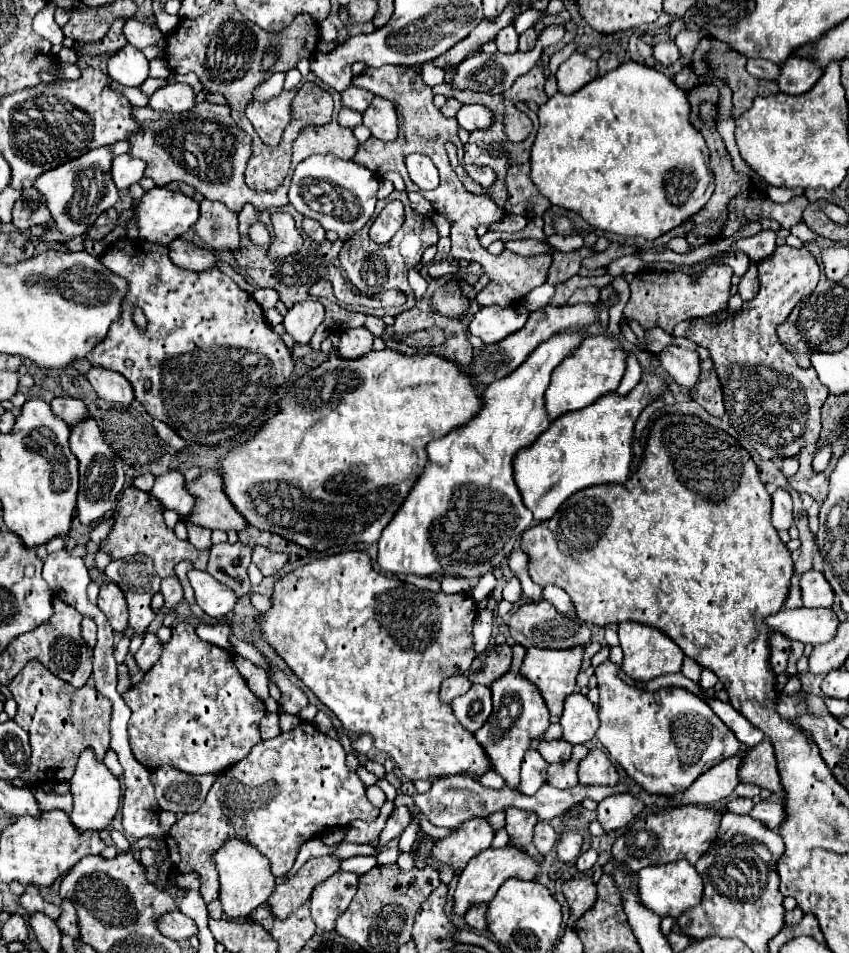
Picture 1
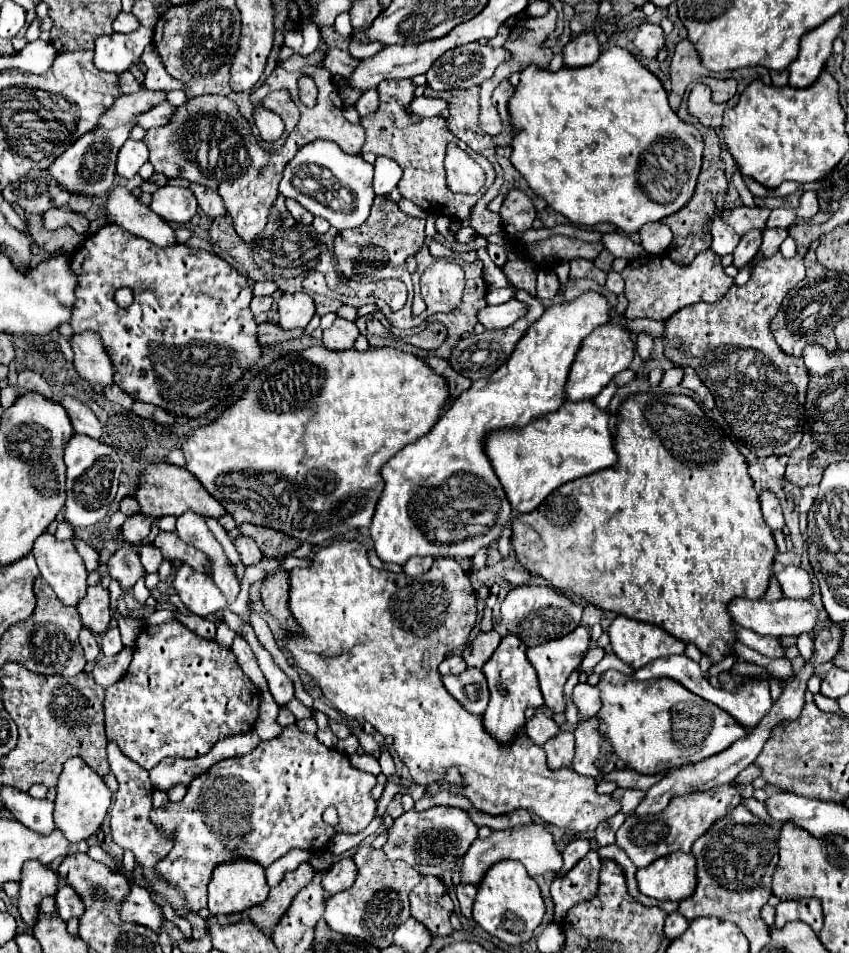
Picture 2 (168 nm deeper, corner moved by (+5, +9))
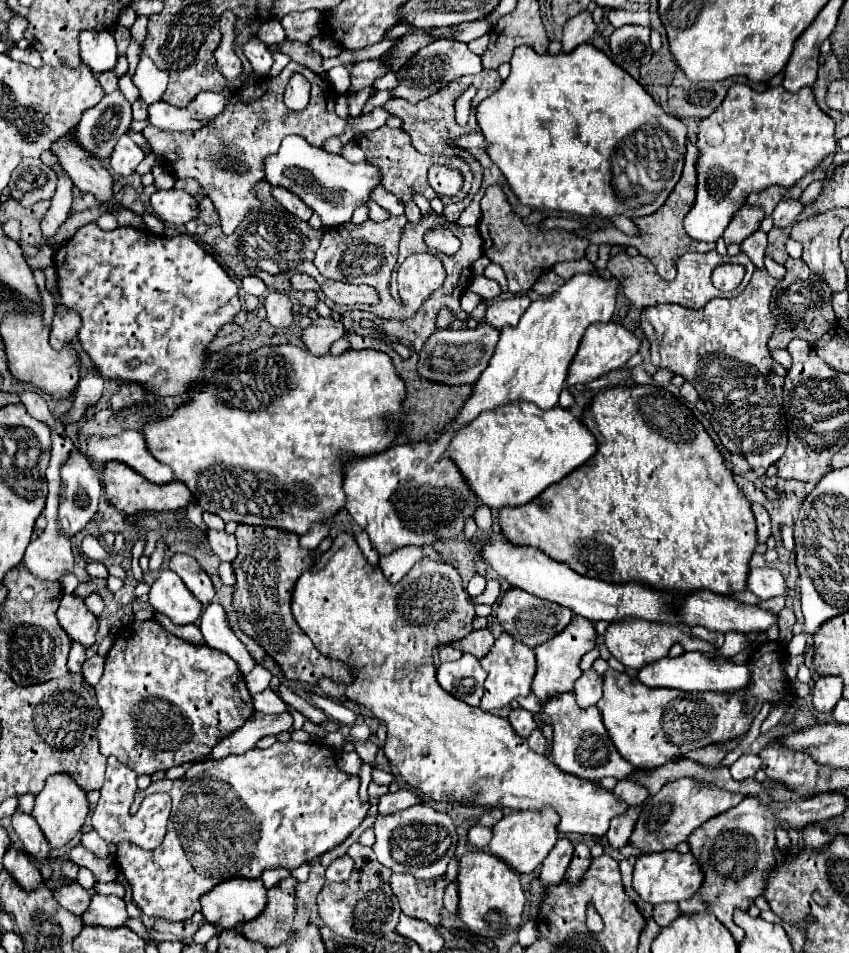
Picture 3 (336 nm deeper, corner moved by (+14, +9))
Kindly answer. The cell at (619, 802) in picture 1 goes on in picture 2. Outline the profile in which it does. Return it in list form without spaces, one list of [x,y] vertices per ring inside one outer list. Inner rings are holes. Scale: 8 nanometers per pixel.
[[[615,789],[613,791],[613,801],[617,801],[619,805],[621,805],[621,813],[625,813],[625,815],[631,815],[633,813],[633,809],[643,801],[643,797],[645,797],[645,793],[643,791],[639,791],[639,789]]]

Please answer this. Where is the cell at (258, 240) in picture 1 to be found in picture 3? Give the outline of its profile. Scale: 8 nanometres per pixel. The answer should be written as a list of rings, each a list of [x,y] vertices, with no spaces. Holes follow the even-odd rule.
[[[290,61],[278,77],[262,79],[260,85],[250,85],[246,89],[236,91],[230,97],[228,109],[224,109],[222,117],[212,121],[208,129],[192,131],[188,137],[188,133],[178,133],[178,131],[170,133],[148,125],[142,131],[142,135],[148,139],[152,151],[160,153],[166,165],[170,165],[172,171],[176,171],[178,179],[194,177],[200,183],[200,187],[212,199],[222,219],[222,231],[230,235],[250,213],[250,209],[260,205],[252,191],[252,185],[264,179],[264,157],[268,157],[268,153],[276,153],[276,149],[280,149],[280,143],[286,135],[292,133],[300,135],[310,145],[320,147],[328,137],[340,135],[344,131],[346,121],[334,113],[336,97],[338,93],[330,83],[326,85],[326,81],[318,77],[314,71],[310,71],[308,67]],[[294,73],[304,75],[312,85],[310,107],[296,113],[288,111],[282,101],[284,87]]]

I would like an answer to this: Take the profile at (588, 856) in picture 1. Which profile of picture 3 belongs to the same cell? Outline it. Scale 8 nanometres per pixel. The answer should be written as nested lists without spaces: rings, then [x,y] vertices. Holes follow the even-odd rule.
[[[558,839],[556,847],[550,851],[550,855],[544,859],[542,869],[540,869],[540,881],[544,885],[544,893],[542,899],[546,897],[546,887],[552,883],[560,883],[566,877],[566,869],[570,865],[572,859],[572,843],[568,839]]]

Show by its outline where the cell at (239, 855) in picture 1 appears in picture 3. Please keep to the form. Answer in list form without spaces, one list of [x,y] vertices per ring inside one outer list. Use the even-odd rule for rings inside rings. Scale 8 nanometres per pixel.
[[[236,877],[224,881],[200,899],[202,915],[220,929],[234,929],[240,923],[256,919],[266,907],[266,887],[262,881],[244,881]]]

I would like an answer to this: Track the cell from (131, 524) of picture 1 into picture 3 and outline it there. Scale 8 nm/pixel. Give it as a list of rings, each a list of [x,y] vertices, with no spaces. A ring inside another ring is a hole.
[[[176,553],[174,561],[170,561],[170,569],[178,573],[178,577],[184,581],[188,591],[202,603],[208,605],[214,597],[214,587],[210,577],[204,573],[204,569],[198,565],[198,561],[190,555]]]

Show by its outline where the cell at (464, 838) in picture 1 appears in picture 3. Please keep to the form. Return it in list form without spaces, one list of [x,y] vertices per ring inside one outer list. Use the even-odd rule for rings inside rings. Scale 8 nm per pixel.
[[[414,805],[390,815],[378,815],[374,823],[376,843],[374,853],[378,861],[392,873],[406,873],[416,879],[432,879],[446,873],[446,865],[452,859],[458,843],[458,835],[452,819],[446,813],[438,813],[428,805]]]

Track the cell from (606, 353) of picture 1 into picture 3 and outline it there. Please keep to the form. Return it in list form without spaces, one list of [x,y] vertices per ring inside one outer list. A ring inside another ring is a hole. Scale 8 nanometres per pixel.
[[[608,321],[608,323],[594,323],[586,329],[582,341],[580,341],[580,347],[578,347],[578,353],[576,357],[572,359],[572,365],[570,365],[570,371],[568,371],[568,383],[574,385],[574,383],[588,383],[592,379],[598,379],[610,371],[616,371],[616,369],[622,369],[632,355],[636,355],[640,349],[640,339],[624,329],[620,323],[614,323],[614,321]]]

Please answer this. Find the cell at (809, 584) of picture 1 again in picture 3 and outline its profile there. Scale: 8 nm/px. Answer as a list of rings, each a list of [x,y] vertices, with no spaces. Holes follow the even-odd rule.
[[[754,567],[748,573],[748,589],[758,597],[758,599],[770,599],[786,593],[786,581],[782,573],[774,567]]]

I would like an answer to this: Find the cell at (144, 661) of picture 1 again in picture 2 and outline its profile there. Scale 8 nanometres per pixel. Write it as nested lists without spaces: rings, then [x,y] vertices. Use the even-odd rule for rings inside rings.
[[[123,647],[117,655],[113,657],[101,657],[93,669],[93,679],[103,685],[103,687],[109,687],[113,685],[115,681],[119,681],[121,677],[125,677],[127,669],[129,669],[129,661],[133,659],[133,653],[135,653],[135,647]]]

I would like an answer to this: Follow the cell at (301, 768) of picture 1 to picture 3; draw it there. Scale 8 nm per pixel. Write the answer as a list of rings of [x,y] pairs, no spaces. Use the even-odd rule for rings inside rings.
[[[276,741],[268,749],[252,749],[226,759],[198,761],[190,765],[182,779],[162,779],[148,789],[136,791],[130,813],[136,813],[140,801],[150,793],[164,791],[172,797],[168,831],[160,849],[154,851],[140,849],[129,841],[118,843],[116,865],[130,883],[132,899],[144,915],[166,921],[186,921],[200,911],[198,899],[222,881],[234,877],[260,879],[262,871],[276,867],[292,871],[346,841],[368,813],[368,803],[360,801],[358,787],[360,779],[340,771],[334,751],[322,743]]]

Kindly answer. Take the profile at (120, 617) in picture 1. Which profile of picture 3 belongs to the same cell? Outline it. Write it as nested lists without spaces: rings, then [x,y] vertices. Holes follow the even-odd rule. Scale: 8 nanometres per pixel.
[[[62,595],[60,607],[56,611],[60,627],[66,631],[66,635],[72,641],[78,641],[86,649],[94,645],[96,631],[98,631],[98,619],[86,609],[84,601],[76,595]]]

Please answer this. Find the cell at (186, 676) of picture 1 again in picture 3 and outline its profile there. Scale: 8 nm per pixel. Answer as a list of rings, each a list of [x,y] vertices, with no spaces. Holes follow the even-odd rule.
[[[150,619],[150,621],[132,621],[128,625],[124,625],[120,629],[120,633],[116,635],[114,639],[114,645],[106,657],[106,667],[104,667],[104,675],[100,677],[100,681],[96,683],[96,699],[98,699],[98,707],[102,709],[102,719],[100,719],[100,725],[98,725],[98,743],[100,743],[100,753],[110,757],[114,755],[116,759],[120,759],[124,765],[128,765],[130,769],[134,769],[138,775],[152,775],[154,771],[166,771],[170,767],[176,767],[176,765],[186,765],[186,763],[194,763],[194,761],[200,761],[204,757],[210,755],[212,747],[216,743],[220,743],[224,737],[228,737],[232,731],[236,731],[238,727],[242,727],[254,713],[254,705],[252,705],[252,697],[246,689],[246,681],[244,681],[244,675],[240,673],[236,661],[232,657],[228,657],[226,653],[222,651],[216,651],[216,649],[210,649],[208,645],[192,645],[192,643],[186,643],[178,637],[174,637],[172,633],[168,633],[158,621]]]

